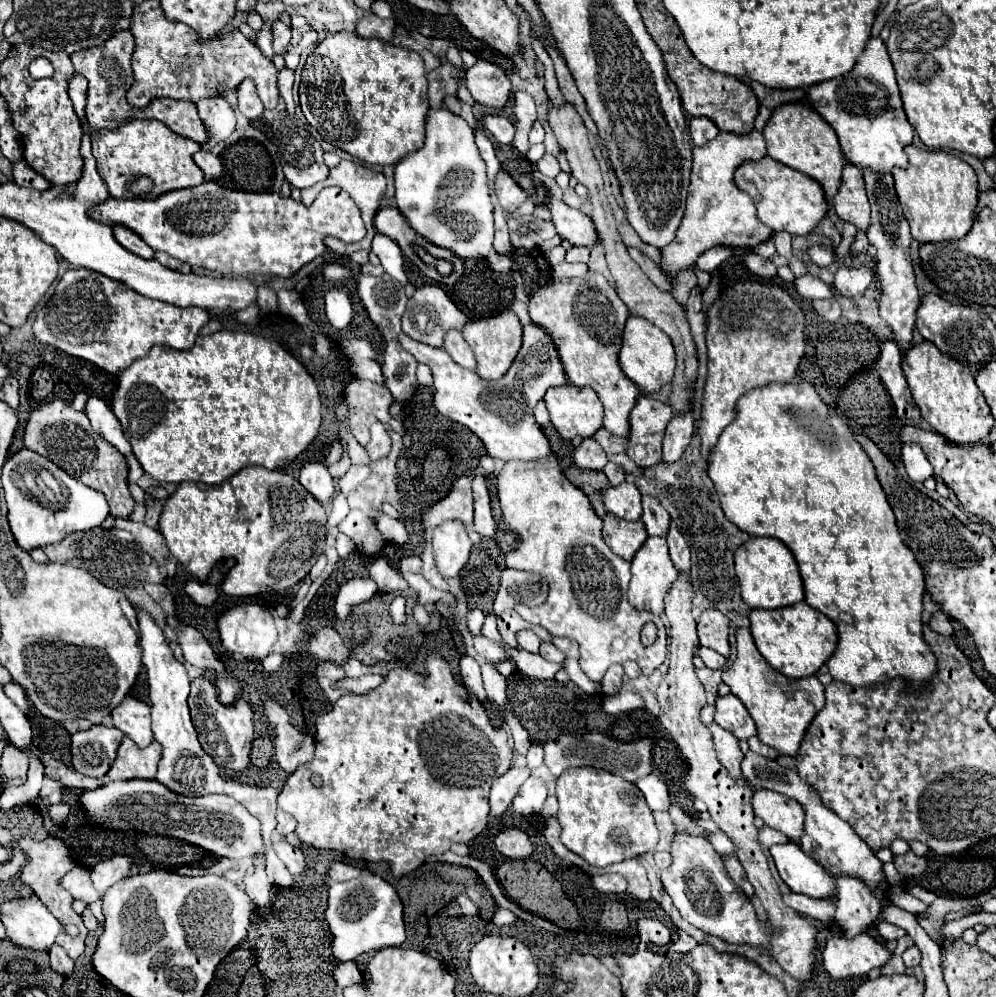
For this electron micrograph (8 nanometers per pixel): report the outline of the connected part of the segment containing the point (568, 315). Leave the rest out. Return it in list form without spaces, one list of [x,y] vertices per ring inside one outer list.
[[[587,272],[583,278],[553,280],[531,296],[529,314],[533,322],[549,328],[569,382],[575,386],[591,386],[603,402],[605,428],[613,436],[625,438],[629,434],[629,414],[641,394],[637,384],[619,368],[621,336],[629,310],[615,288],[597,272]]]

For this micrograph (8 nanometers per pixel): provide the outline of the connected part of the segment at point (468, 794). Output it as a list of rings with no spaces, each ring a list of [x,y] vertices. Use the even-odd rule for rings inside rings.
[[[435,652],[429,654],[426,658],[425,668],[427,676],[419,676],[409,669],[399,667],[392,668],[387,672],[385,680],[373,688],[367,694],[345,694],[341,696],[333,708],[325,714],[321,714],[317,718],[317,734],[315,734],[315,756],[311,762],[299,766],[287,780],[285,786],[279,794],[279,802],[277,802],[277,814],[275,814],[275,824],[271,828],[265,830],[263,822],[261,822],[261,834],[263,834],[263,844],[265,844],[265,852],[255,856],[246,857],[246,865],[254,865],[252,868],[258,873],[258,906],[265,906],[270,902],[269,893],[274,883],[282,888],[290,888],[294,885],[295,878],[299,877],[306,870],[306,861],[304,856],[304,843],[315,848],[323,848],[323,850],[337,850],[343,852],[345,856],[353,858],[353,860],[367,860],[367,862],[389,862],[393,874],[399,878],[415,868],[419,868],[425,858],[433,856],[433,854],[443,854],[449,850],[451,844],[455,842],[469,842],[475,836],[479,836],[489,820],[489,790],[495,778],[499,778],[501,774],[505,774],[511,768],[511,760],[513,760],[513,750],[507,744],[507,732],[503,728],[493,728],[483,704],[477,700],[477,696],[473,692],[469,692],[463,684],[459,684],[447,662],[443,658],[439,658]],[[317,774],[323,780],[321,788],[315,788],[311,784],[311,776]]]

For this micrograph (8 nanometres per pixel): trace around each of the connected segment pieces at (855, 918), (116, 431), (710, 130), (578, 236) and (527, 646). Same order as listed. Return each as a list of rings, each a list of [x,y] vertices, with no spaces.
[[[855,878],[837,880],[837,912],[835,920],[847,938],[867,932],[879,918],[879,896],[871,896],[867,886]]]
[[[95,396],[89,398],[89,402],[87,402],[87,406],[85,406],[85,414],[89,416],[93,430],[95,430],[101,438],[105,438],[111,446],[115,446],[123,456],[133,454],[131,444],[127,442],[119,420],[115,418],[113,410],[111,410],[101,398],[95,398]]]
[[[691,118],[691,138],[697,146],[707,144],[709,140],[713,140],[717,136],[719,128],[715,126],[713,120],[709,118]]]
[[[549,198],[545,206],[551,210],[553,224],[559,236],[567,238],[573,246],[585,246],[593,250],[599,244],[599,232],[587,214],[583,214],[581,210],[569,208],[565,202],[557,198]]]
[[[530,629],[519,631],[516,635],[519,647],[527,652],[537,653],[541,640]]]

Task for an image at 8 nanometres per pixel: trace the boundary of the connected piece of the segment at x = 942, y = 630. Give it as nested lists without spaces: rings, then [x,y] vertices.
[[[941,610],[933,614],[933,618],[929,620],[929,624],[931,624],[931,628],[933,628],[935,632],[939,632],[939,634],[947,634],[947,636],[951,636],[951,634],[953,634],[951,618],[949,618],[945,612],[941,612]]]

